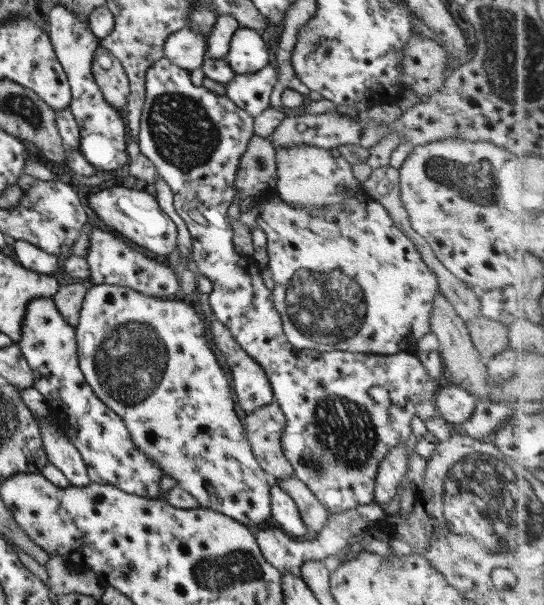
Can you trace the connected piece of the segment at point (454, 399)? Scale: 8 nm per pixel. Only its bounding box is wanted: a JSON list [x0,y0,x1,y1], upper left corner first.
[435,384,479,424]

